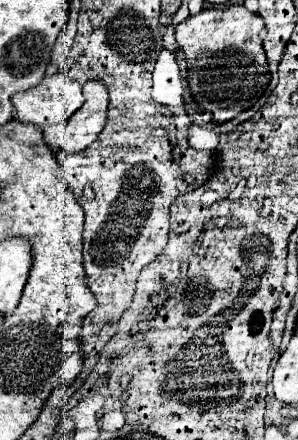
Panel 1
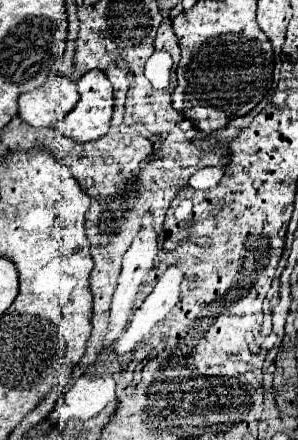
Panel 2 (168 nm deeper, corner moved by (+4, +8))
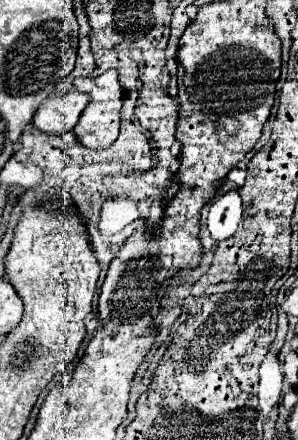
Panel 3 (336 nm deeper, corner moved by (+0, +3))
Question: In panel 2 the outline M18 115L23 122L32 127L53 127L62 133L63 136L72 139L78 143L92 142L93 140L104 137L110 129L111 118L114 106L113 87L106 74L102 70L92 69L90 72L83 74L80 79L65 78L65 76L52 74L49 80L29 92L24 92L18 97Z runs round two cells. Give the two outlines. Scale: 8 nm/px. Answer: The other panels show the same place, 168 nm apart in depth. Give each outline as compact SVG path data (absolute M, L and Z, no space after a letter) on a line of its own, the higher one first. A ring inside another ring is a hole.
M92 69L76 81L78 103L65 118L55 124L63 136L78 143L92 142L104 137L110 129L114 106L113 87L102 70Z
M52 74L49 80L18 97L18 115L32 127L53 127L78 103L74 79Z

